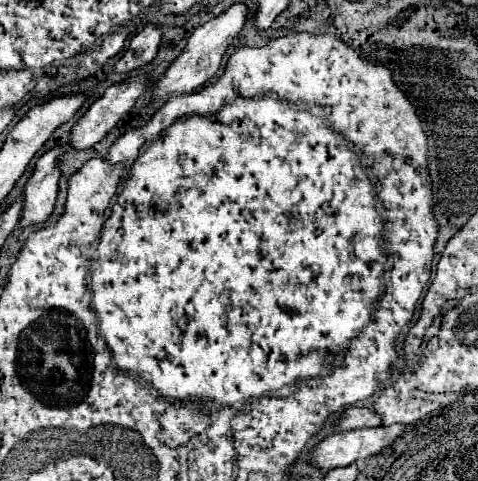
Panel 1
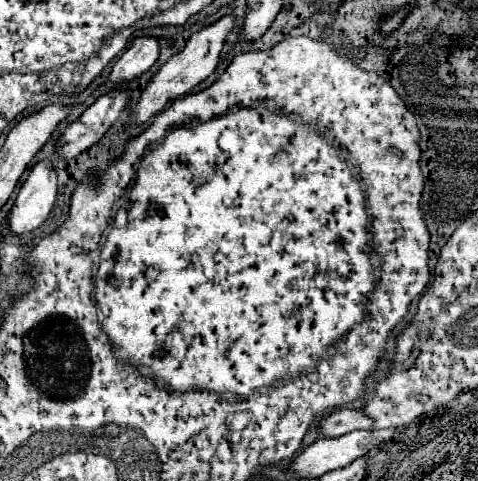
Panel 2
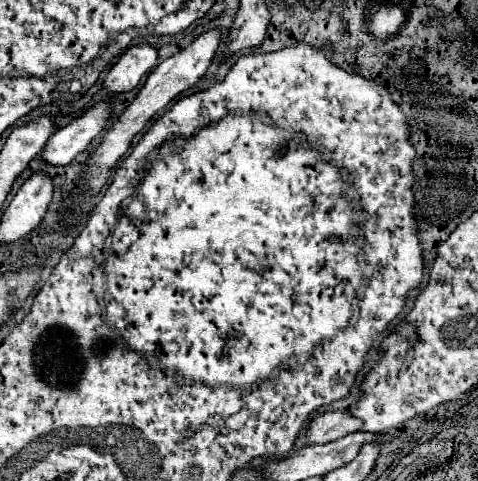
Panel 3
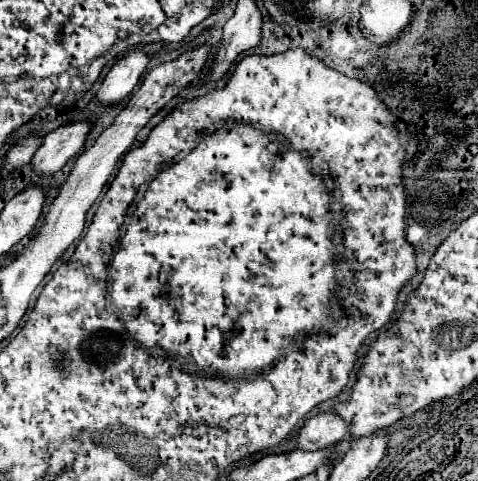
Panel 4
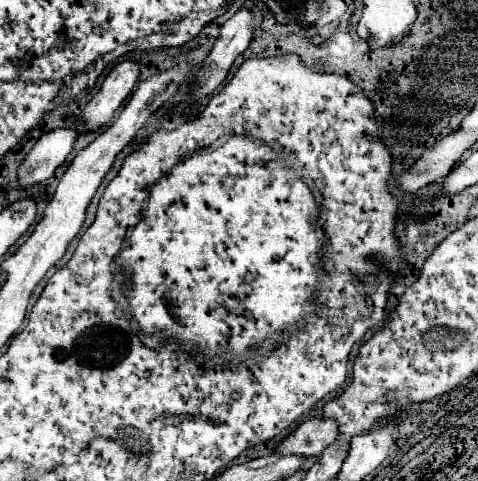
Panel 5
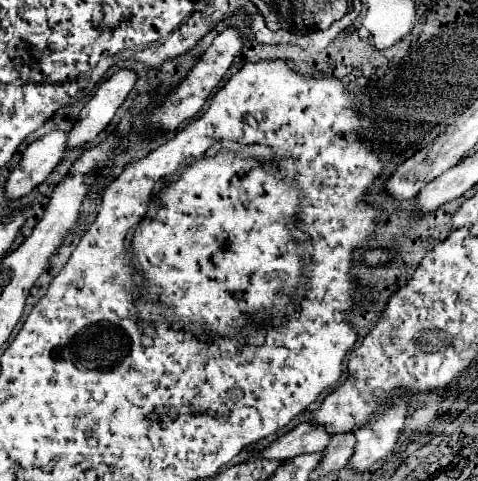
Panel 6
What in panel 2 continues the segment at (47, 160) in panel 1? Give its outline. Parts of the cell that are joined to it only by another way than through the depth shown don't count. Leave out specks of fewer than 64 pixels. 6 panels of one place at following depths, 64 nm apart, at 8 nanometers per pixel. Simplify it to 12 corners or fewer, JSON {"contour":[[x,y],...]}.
{"contour":[[50,160],[32,166],[8,214],[12,234],[46,222],[56,200]]}

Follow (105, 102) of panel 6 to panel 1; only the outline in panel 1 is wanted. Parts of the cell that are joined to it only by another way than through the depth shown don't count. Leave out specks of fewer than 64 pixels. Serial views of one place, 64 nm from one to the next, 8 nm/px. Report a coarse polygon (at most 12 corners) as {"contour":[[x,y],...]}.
{"contour":[[144,26],[130,40],[114,70],[126,74],[158,52],[162,28]]}

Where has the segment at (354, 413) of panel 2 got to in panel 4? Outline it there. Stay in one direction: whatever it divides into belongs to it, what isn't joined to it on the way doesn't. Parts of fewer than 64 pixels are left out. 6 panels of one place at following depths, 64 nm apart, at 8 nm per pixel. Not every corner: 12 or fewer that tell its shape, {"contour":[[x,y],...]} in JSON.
{"contour":[[336,412],[310,418],[298,448],[320,450],[350,434]]}

